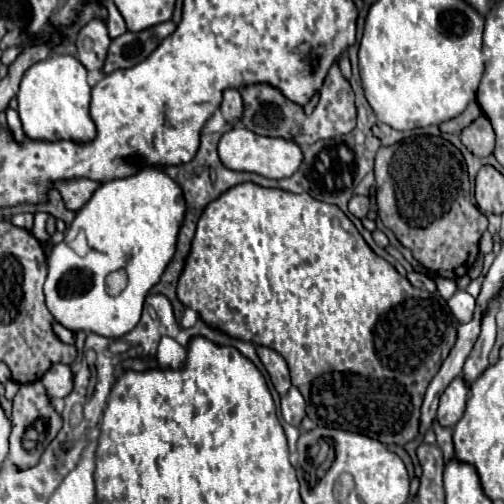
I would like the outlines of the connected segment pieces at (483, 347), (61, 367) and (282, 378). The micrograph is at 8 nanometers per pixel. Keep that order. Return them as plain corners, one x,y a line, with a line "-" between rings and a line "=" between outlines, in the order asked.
501,294
495,302
491,302
491,312
487,312
487,320
483,320
483,328
481,328
481,334
471,350
471,354
467,356
465,360
465,366
463,366
463,374
461,378
471,384
475,382
489,366
487,362
487,356
493,348
493,342
495,342
495,312
499,308
499,300
501,300
=
53,364
41,378
51,398
65,398
73,390
73,372
67,364
=
259,346
257,348
257,356
261,358
275,390
283,396
289,388
291,388
291,378
289,378
289,368
287,368
287,362
271,348
265,348
265,346

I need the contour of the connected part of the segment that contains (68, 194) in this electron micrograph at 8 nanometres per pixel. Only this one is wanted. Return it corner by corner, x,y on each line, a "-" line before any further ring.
75,178
75,180
57,180
53,186
59,190
67,210
77,212
95,192
99,182
93,182
89,178

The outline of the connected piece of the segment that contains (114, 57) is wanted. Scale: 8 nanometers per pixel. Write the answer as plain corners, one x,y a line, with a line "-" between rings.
163,22
153,28
141,30
137,34
125,32
123,36
111,40
109,54
103,66
103,74
111,74
121,68
131,68
143,62
161,44
161,40
169,36
173,30
175,30
173,22

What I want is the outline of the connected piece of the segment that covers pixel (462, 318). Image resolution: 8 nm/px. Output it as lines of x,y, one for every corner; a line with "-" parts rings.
457,290
449,298
449,308
459,322
467,322
467,320
471,320
471,312
475,308
475,298
465,290

